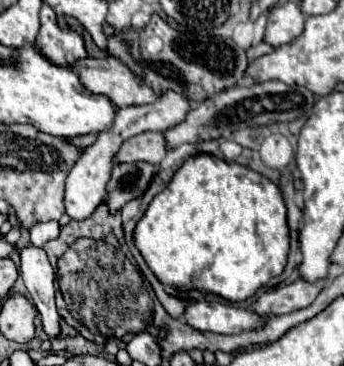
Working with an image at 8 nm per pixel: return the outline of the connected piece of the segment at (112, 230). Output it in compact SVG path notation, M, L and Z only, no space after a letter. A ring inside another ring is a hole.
M100 204L96 208L96 212L78 222L78 220L70 220L70 224L66 224L64 228L60 228L60 236L56 240L46 242L44 250L48 252L48 258L52 264L56 264L56 260L68 250L68 246L72 242L76 242L80 236L86 238L94 238L94 240L104 240L110 244L120 244L122 242L122 226L120 226L120 214L108 214L106 204Z

